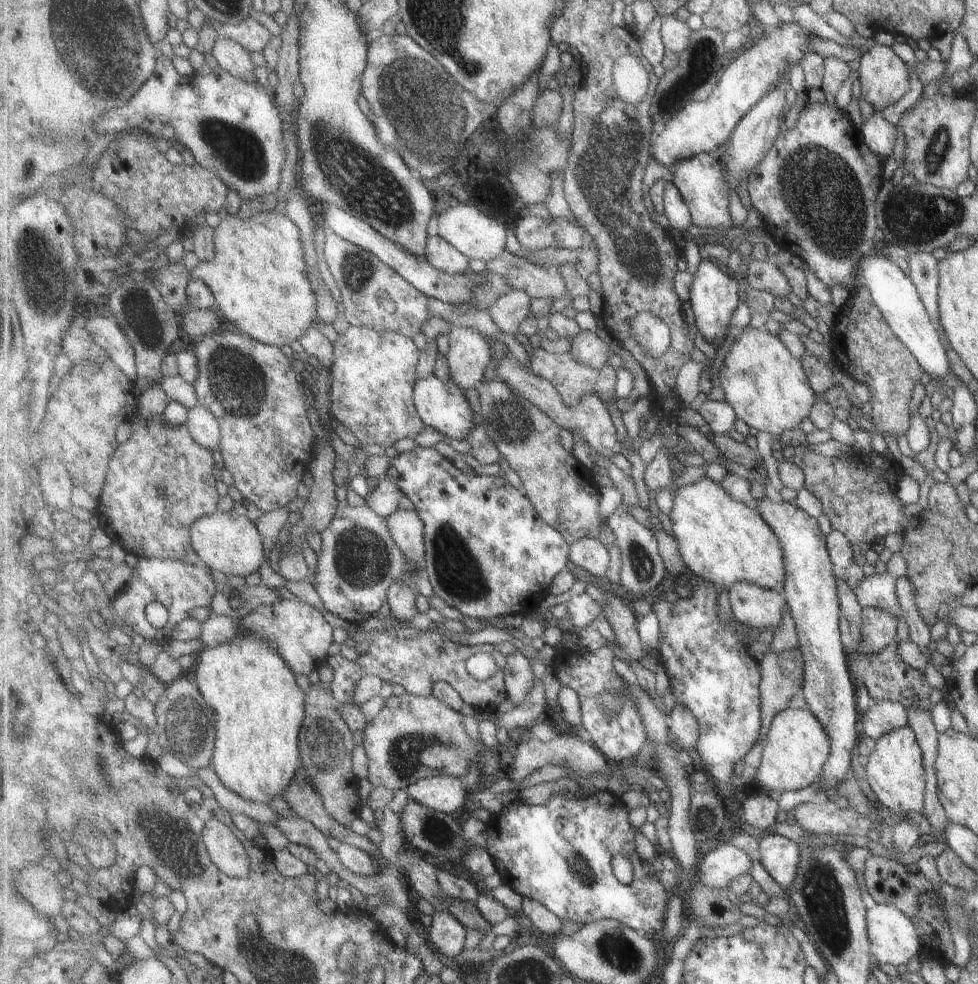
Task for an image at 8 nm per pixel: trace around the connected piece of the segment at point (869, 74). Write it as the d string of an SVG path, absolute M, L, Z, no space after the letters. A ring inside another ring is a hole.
M875 44L861 56L859 64L858 94L874 110L885 110L903 98L909 72L893 48Z

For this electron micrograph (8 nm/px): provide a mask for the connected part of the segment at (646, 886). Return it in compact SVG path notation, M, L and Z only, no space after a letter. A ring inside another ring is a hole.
M561 791L540 805L523 804L518 800L492 815L485 830L485 850L491 856L503 884L523 898L541 902L559 915L563 922L587 925L599 919L615 919L650 936L665 926L669 894L657 877L650 876L649 872L645 874L643 860L636 851L636 835L631 828L633 826L629 822L627 806L618 794L607 791L570 799L566 791ZM619 854L627 855L633 864L632 881L627 884L619 882L619 874L613 870L613 857Z

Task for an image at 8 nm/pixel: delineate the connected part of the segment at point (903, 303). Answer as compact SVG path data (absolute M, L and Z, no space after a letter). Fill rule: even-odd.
M873 250L870 255L866 255L862 264L858 267L857 284L867 287L874 298L875 304L880 308L883 316L887 319L889 326L894 330L894 333L904 342L907 350L920 362L922 369L927 371L931 380L941 380L950 373L950 362L948 361L947 351L940 343L939 335L936 333L934 326L928 319L927 311L924 310L920 303L917 291L911 281L903 272L902 267L894 263L889 257L881 255L881 252Z

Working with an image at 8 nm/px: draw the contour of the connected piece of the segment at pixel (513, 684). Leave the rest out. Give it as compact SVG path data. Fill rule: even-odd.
M518 649L508 656L504 673L509 699L514 706L519 706L532 693L535 680L538 680L537 674L533 672L531 662Z

